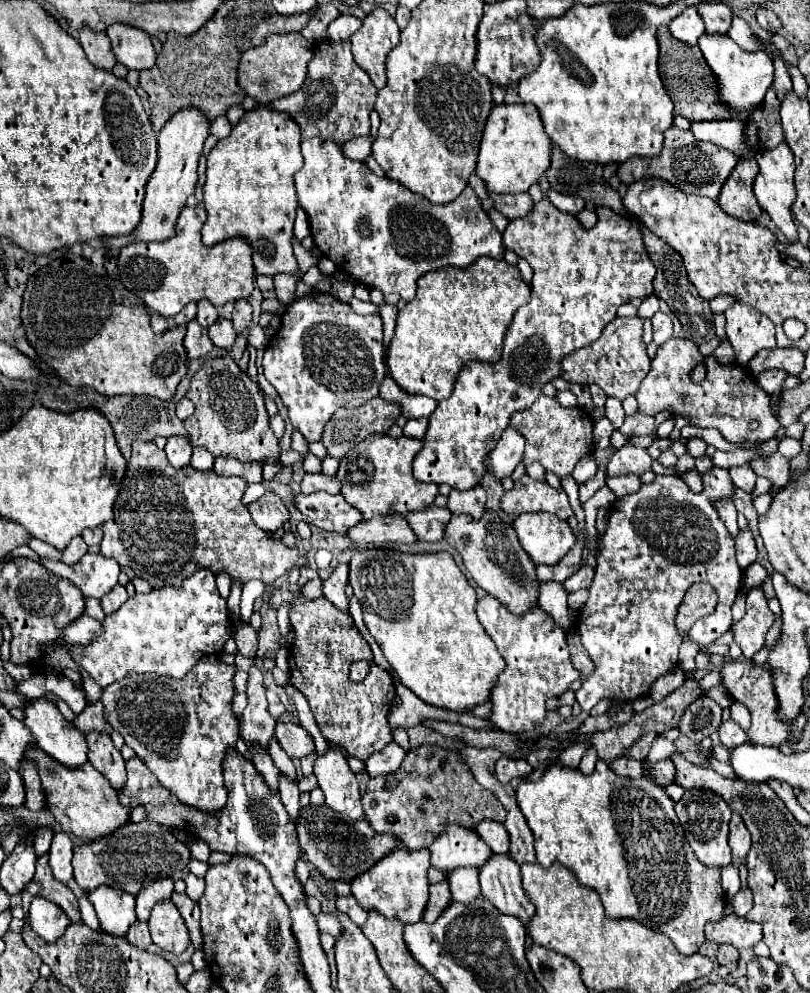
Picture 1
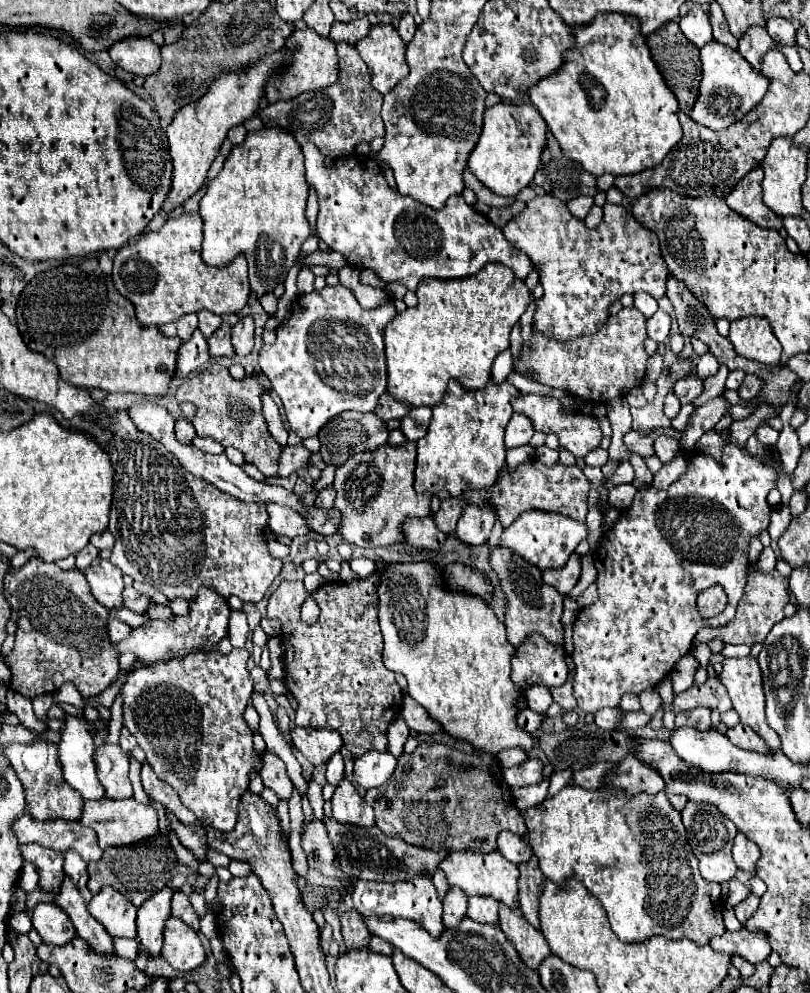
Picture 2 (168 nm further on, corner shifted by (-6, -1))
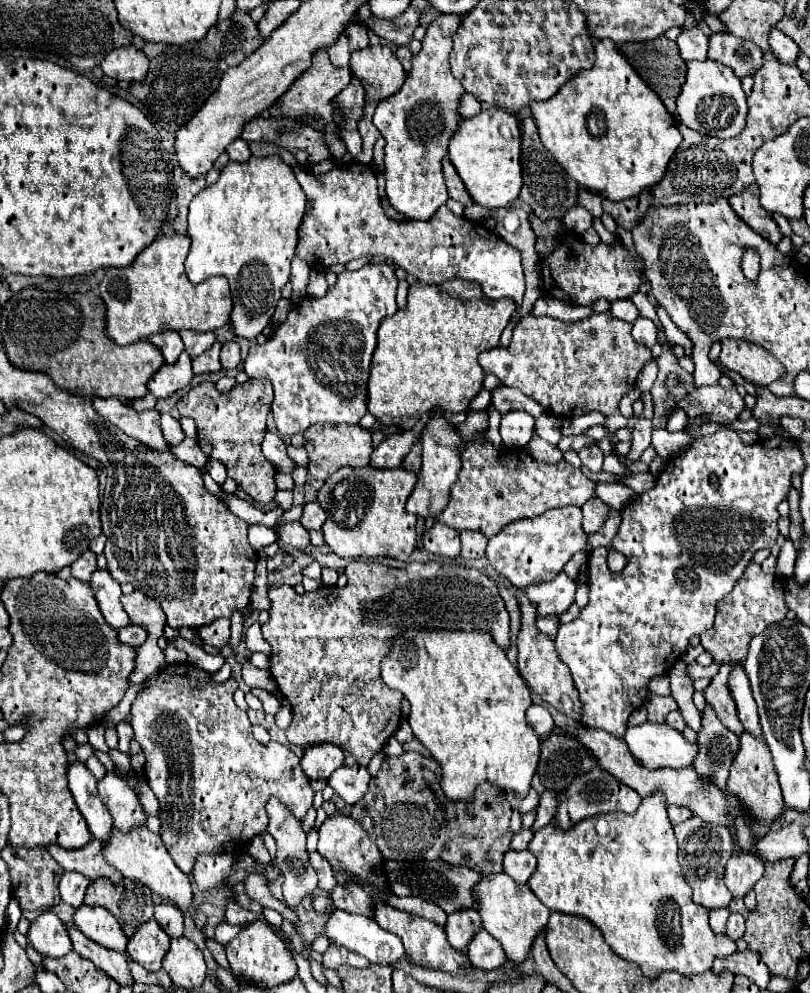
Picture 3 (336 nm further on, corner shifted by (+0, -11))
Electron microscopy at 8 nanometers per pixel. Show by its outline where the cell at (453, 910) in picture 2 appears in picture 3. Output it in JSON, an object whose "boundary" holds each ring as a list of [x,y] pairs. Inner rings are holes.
{"boundary":[[[472,909],[456,911],[456,913],[448,915],[448,923],[446,923],[444,929],[446,929],[446,935],[448,935],[448,943],[454,949],[466,951],[472,937],[482,929],[480,913],[472,911]]]}

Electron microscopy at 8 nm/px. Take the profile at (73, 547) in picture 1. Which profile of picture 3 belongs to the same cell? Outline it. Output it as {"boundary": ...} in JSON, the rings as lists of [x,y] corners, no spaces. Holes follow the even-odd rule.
{"boundary":[[[92,551],[82,553],[82,555],[70,565],[70,569],[72,569],[72,577],[74,577],[74,579],[90,581],[92,573],[98,569],[98,565],[96,565],[96,555],[94,555]]]}

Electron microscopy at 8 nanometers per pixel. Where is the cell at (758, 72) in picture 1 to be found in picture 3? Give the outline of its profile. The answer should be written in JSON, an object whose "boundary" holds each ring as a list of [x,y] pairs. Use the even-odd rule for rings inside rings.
{"boundary":[[[706,59],[706,61],[688,61],[686,63],[688,65],[688,71],[686,71],[686,81],[684,81],[684,85],[682,85],[682,91],[680,91],[680,97],[676,99],[676,113],[674,113],[674,117],[678,119],[678,123],[680,123],[680,119],[682,119],[682,125],[686,125],[686,127],[690,127],[690,129],[694,129],[694,131],[698,131],[698,133],[704,133],[704,135],[716,135],[716,137],[720,137],[720,139],[732,139],[732,137],[736,137],[742,129],[744,129],[744,123],[746,123],[746,115],[748,115],[748,103],[746,103],[746,93],[744,93],[744,89],[740,87],[740,79],[732,73],[732,69],[728,69],[726,65],[722,65],[722,63],[716,63],[716,61],[710,61],[710,59]]]}

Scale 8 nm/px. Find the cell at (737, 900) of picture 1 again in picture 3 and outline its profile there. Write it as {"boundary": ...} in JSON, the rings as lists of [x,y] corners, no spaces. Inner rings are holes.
{"boundary":[[[730,913],[728,917],[728,923],[726,923],[726,935],[732,937],[732,939],[740,939],[746,931],[746,925],[744,925],[744,917],[740,913]]]}

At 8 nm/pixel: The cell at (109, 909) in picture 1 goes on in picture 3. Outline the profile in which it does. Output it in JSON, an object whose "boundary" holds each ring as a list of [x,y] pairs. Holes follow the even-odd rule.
{"boundary":[[[82,905],[74,913],[74,925],[98,945],[112,951],[126,951],[126,935],[120,929],[116,917],[104,907],[86,907]]]}

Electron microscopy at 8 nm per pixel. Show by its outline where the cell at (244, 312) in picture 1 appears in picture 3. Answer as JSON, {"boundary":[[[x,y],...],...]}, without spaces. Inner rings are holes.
{"boundary":[[[228,341],[222,345],[222,353],[220,353],[220,365],[224,371],[236,369],[240,363],[240,347],[234,341]]]}

